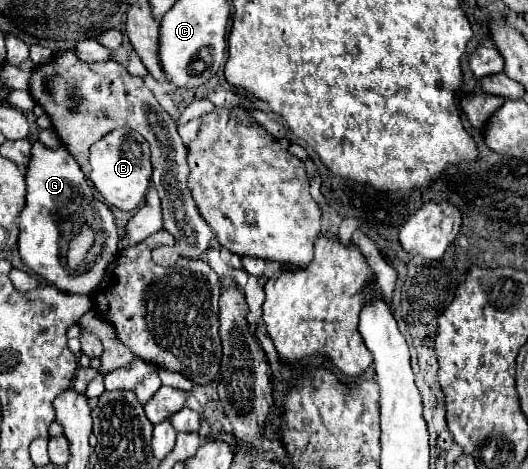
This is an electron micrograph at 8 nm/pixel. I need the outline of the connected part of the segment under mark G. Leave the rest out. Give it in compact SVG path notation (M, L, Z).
M34 142L32 158L26 172L26 186L28 194L26 206L20 212L20 236L18 236L18 250L22 262L62 292L92 294L100 286L108 266L116 258L116 244L120 240L120 234L112 210L94 196L94 188L90 186L86 174L82 172L78 162L74 162L72 154L64 146L48 148L42 146L42 142Z

